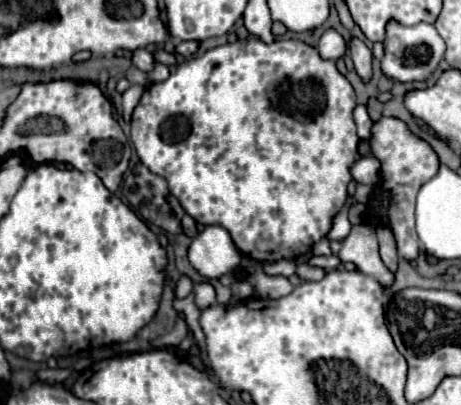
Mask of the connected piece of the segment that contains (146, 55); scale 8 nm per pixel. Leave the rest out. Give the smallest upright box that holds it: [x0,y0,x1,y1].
[131,49,155,73]

